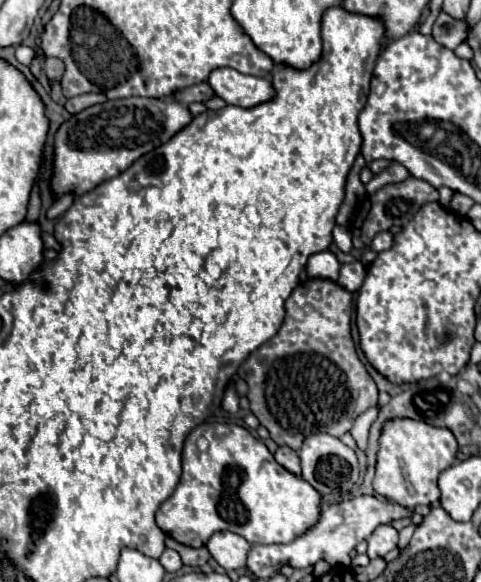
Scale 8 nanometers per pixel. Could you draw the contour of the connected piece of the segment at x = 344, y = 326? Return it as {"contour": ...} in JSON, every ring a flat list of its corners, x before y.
{"contour":[[313,278,299,284,291,292,285,310,287,314,279,334,275,334,275,338,267,340,263,346,251,352,249,358,239,366,237,374,247,382,247,398,251,402,251,412,259,418,261,426,269,430,271,440,277,446,289,446,293,450,299,450,305,438,311,434,325,432,341,438,345,432,349,432,355,418,363,414,369,406,377,404,377,386,355,350,355,342,351,336,353,294,349,290,341,288,331,280]]}

